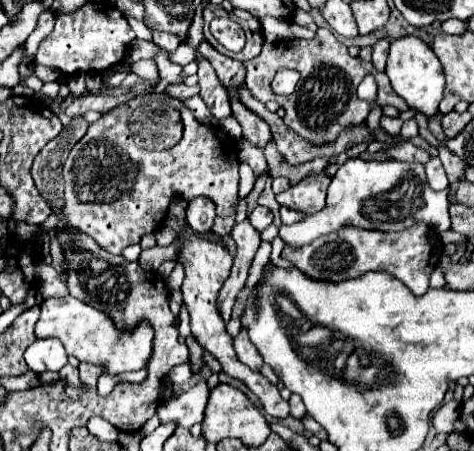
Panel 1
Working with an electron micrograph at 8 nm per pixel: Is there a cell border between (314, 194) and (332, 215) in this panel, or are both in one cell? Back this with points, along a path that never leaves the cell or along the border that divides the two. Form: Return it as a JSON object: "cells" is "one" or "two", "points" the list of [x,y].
{"cells":"two","points":[[283,225],[291,225],[304,220],[308,215],[322,212],[326,208],[327,190],[331,185],[332,178]]}

